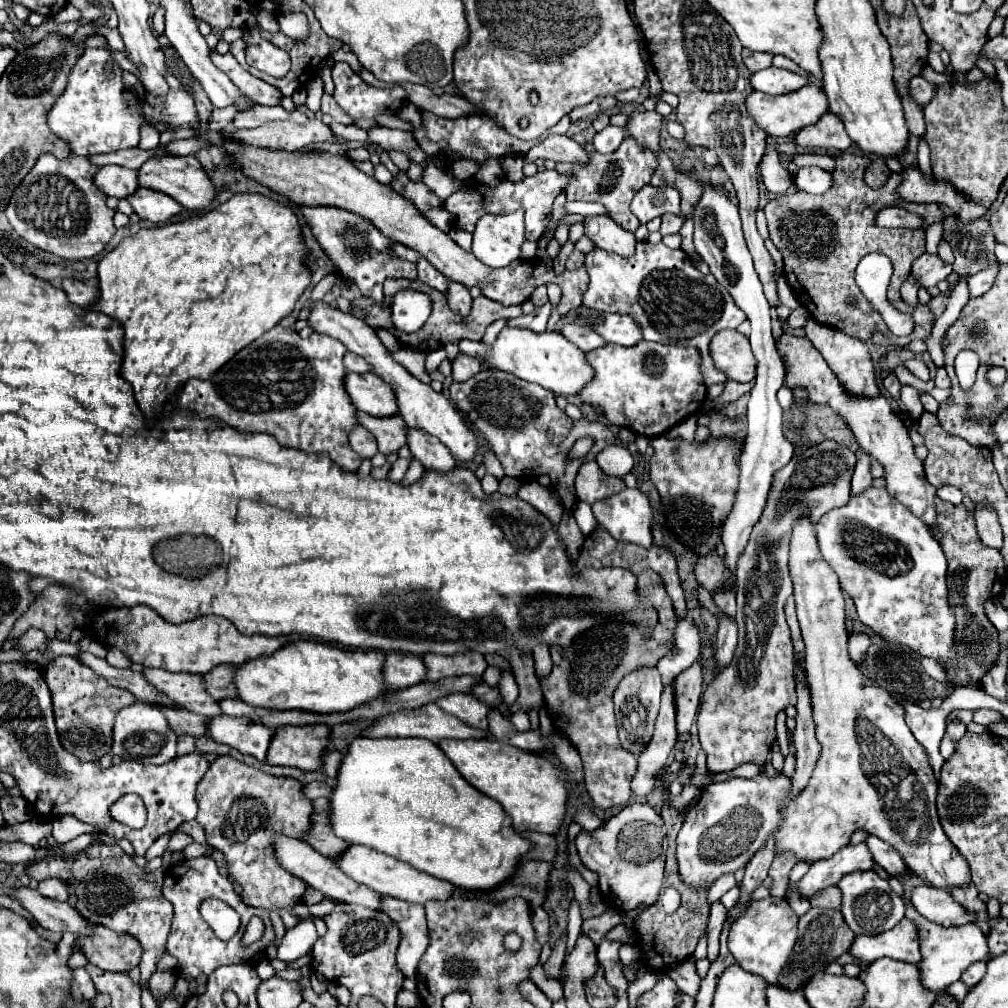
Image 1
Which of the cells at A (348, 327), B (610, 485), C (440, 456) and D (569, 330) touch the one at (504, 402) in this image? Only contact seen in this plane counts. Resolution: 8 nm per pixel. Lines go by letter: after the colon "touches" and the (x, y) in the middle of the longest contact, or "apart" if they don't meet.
A: touches (462, 415)
B: touches (576, 475)
C: apart
D: apart

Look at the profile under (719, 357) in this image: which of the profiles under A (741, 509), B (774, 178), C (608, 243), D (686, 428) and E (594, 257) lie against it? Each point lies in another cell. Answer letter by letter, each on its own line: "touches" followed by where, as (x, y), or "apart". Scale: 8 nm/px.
A: touches (753, 355)
B: apart
C: apart
D: apart
E: touches (710, 355)

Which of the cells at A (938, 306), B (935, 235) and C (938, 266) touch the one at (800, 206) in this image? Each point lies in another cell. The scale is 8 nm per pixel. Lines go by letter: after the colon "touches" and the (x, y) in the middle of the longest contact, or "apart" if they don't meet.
A: touches (930, 311)
B: touches (925, 235)
C: touches (913, 262)

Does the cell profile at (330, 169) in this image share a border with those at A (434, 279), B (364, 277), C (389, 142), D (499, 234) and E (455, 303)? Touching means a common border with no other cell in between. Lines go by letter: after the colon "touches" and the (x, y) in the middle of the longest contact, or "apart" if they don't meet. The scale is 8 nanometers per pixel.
A: touches (434, 266)
B: touches (354, 214)
C: apart
D: touches (491, 266)
E: touches (458, 282)

